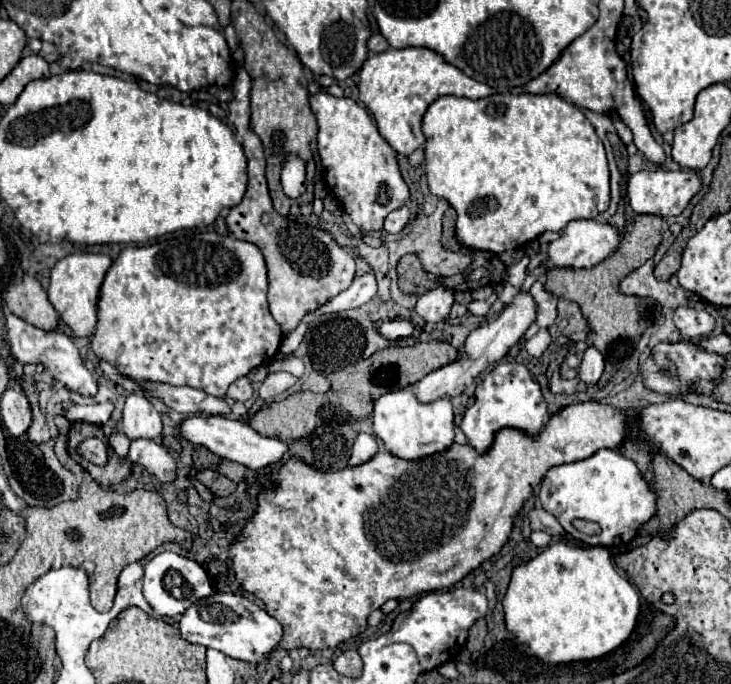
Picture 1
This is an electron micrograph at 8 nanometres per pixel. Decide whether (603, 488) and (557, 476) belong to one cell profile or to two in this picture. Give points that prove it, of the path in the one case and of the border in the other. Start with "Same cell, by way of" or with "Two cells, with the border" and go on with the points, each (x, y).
Same cell, by way of (597, 489)

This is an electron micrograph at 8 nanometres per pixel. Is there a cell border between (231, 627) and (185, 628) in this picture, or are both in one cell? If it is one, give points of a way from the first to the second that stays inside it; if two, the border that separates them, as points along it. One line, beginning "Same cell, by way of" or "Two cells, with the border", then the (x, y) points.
Same cell, by way of (208, 629)

